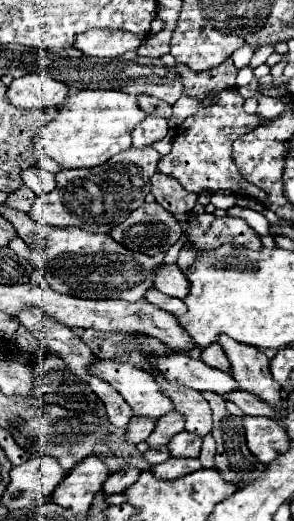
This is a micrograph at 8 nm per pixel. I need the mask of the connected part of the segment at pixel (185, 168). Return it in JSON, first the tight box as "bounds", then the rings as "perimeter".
{"bounds":[160,89,266,201],"perimeter":[[[228,89],[228,105],[214,105],[214,111],[202,117],[188,117],[174,139],[172,151],[160,159],[160,171],[174,177],[190,193],[216,193],[230,191],[236,195],[248,195],[258,201],[266,201],[262,189],[246,183],[238,175],[238,167],[232,161],[232,131],[248,131],[248,113],[242,113],[242,97],[234,89]]]}

